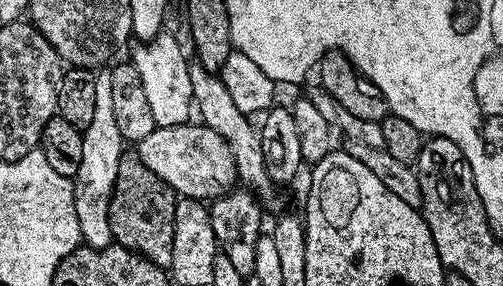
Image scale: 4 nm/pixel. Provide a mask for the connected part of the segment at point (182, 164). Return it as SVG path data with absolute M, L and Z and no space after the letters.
M202 122L193 123L153 128L147 138L136 141L135 154L143 166L153 174L159 174L178 197L205 202L224 196L238 183L238 177L228 142Z

